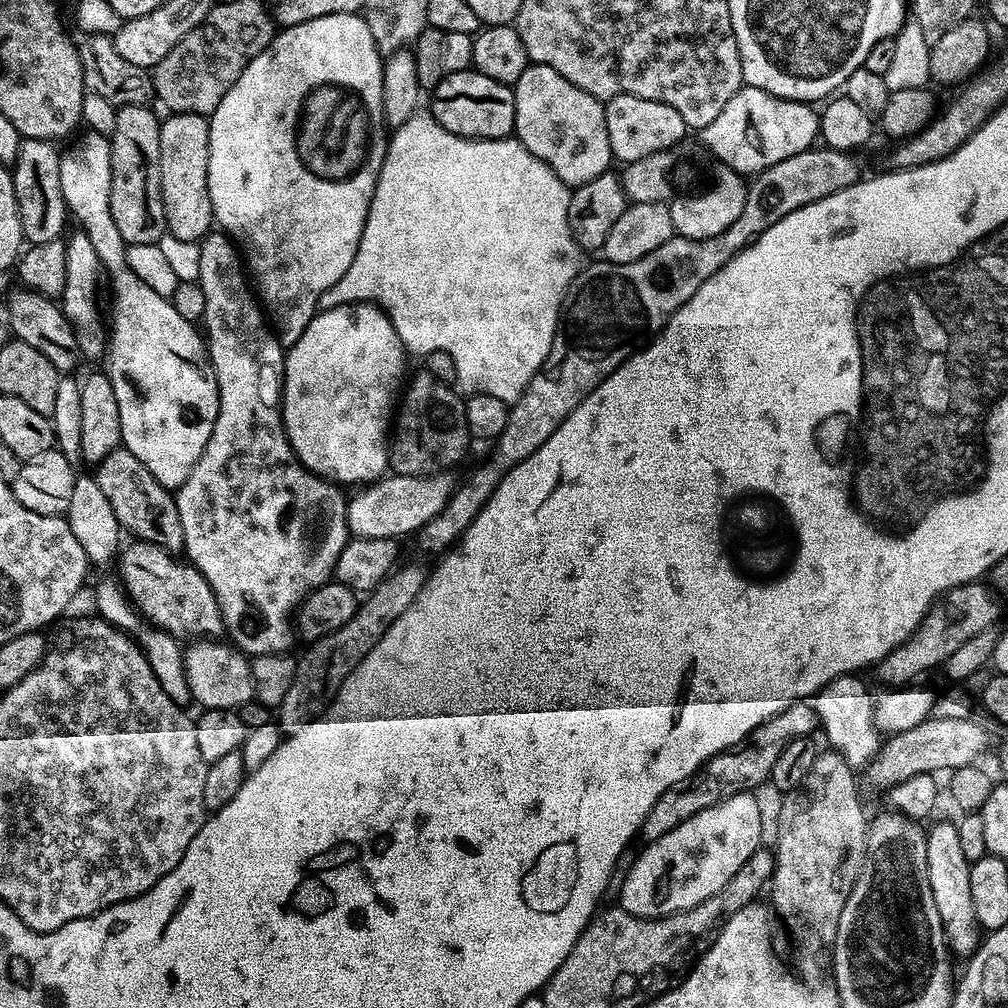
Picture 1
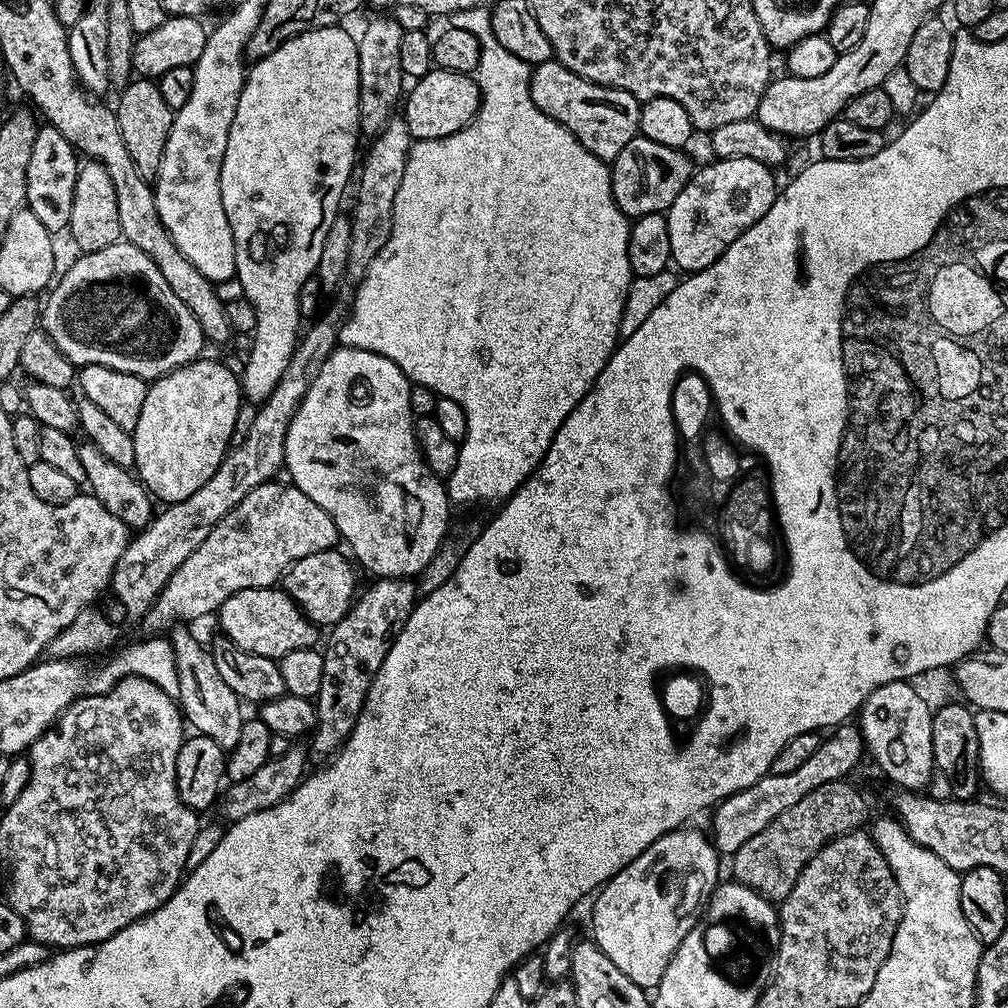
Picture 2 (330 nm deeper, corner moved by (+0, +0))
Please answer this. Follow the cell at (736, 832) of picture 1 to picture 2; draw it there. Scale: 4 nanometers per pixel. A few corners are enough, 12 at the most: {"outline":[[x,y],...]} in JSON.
{"outline":[[681,826],[591,901],[591,939],[630,982],[660,985],[721,879]]}

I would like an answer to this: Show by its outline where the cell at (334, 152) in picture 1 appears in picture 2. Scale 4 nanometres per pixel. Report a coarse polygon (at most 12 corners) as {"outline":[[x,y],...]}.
{"outline":[[309,28],[247,69],[222,210],[263,404],[358,164],[358,50]]}

